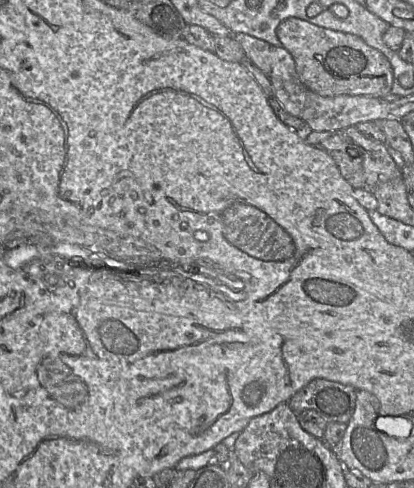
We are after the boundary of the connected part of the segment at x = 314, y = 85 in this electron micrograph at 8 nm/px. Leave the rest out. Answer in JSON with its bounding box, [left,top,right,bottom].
[276,18,392,98]

